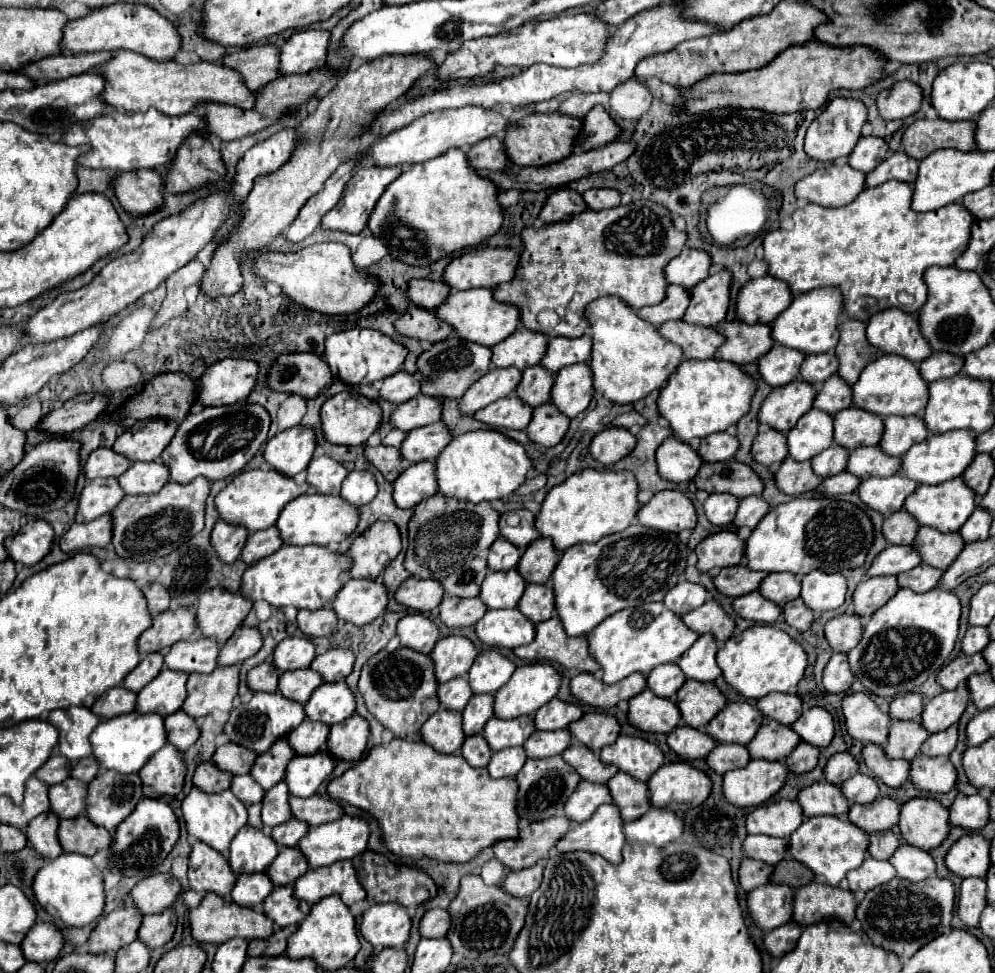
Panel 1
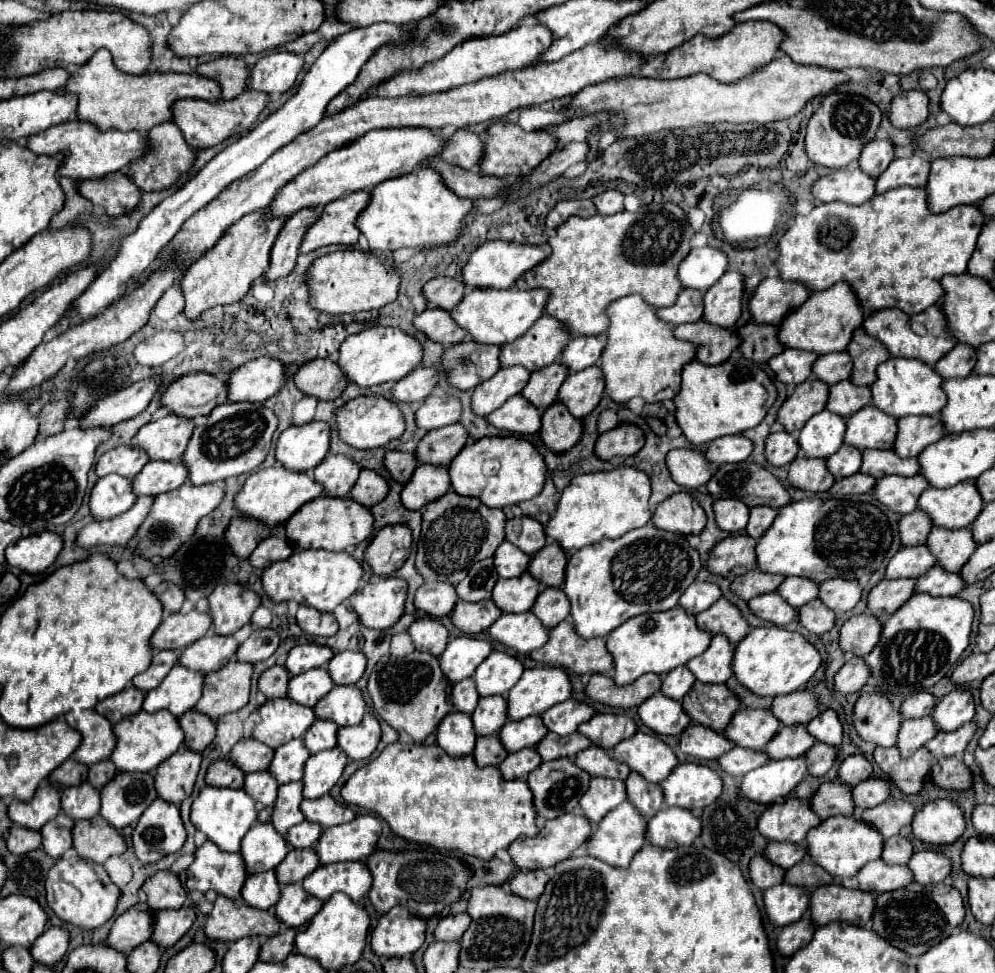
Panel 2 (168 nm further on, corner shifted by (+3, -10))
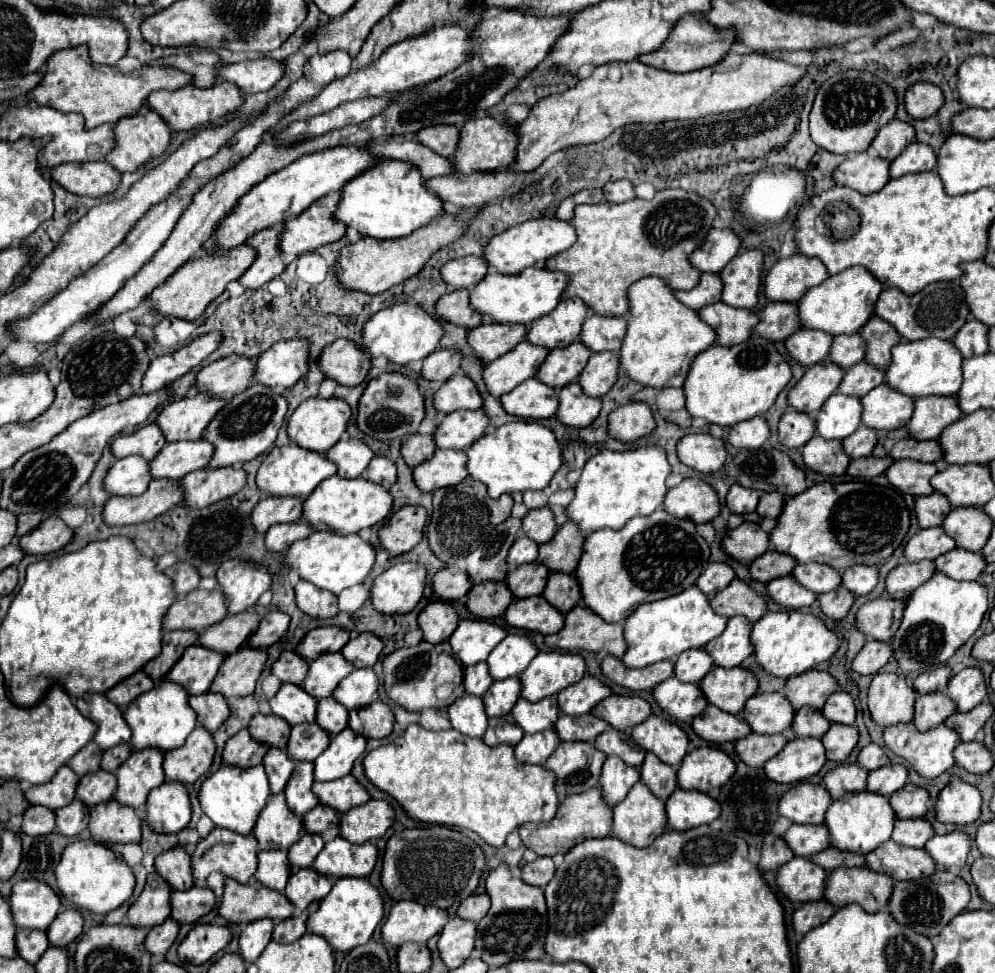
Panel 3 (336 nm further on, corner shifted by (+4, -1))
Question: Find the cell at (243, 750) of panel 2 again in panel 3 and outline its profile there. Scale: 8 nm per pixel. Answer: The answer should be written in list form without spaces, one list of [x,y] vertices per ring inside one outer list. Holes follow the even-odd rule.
[[[256,714],[250,720],[248,732],[254,740],[268,744],[268,748],[286,748],[288,736],[290,736],[290,726],[284,724],[282,718],[274,714]]]

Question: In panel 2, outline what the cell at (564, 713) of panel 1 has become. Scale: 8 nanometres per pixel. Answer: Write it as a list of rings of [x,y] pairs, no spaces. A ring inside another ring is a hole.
[[[567,699],[563,703],[557,703],[549,707],[543,713],[543,721],[549,731],[557,735],[569,735],[577,731],[577,727],[585,721],[589,721],[595,715],[595,709],[587,703],[579,703],[575,699]]]

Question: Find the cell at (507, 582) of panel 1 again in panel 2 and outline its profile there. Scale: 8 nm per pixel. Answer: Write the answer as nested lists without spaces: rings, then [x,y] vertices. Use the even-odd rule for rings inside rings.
[[[529,573],[513,579],[499,579],[493,589],[493,601],[503,613],[525,613],[533,607],[537,595],[541,593],[541,583]]]

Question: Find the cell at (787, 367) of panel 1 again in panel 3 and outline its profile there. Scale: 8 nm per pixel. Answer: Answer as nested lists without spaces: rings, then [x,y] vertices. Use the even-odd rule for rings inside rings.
[[[800,328],[786,340],[786,352],[800,366],[810,368],[828,356],[832,344],[832,336],[820,330],[804,330]]]

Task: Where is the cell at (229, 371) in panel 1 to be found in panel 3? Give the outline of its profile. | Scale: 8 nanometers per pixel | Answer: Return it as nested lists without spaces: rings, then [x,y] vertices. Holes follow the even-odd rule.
[[[286,340],[276,342],[272,348],[262,352],[254,362],[254,380],[272,388],[292,388],[308,370],[308,342]]]

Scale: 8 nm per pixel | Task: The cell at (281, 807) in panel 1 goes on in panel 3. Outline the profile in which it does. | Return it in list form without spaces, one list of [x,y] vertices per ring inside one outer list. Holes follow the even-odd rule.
[[[298,762],[284,790],[288,808],[292,808],[292,812],[298,816],[304,816],[318,804],[316,796],[312,794],[312,770],[312,762]]]

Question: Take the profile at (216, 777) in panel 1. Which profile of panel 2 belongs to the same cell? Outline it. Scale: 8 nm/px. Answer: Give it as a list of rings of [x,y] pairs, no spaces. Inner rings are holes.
[[[221,759],[215,761],[209,771],[207,771],[207,783],[217,785],[217,787],[243,787],[245,781],[245,773],[231,761],[231,759]]]

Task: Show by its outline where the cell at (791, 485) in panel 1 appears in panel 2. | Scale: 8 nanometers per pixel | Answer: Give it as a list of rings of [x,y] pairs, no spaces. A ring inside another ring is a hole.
[[[799,455],[791,465],[789,465],[789,483],[793,487],[813,491],[813,493],[823,493],[827,491],[833,483],[835,477],[827,469],[825,459],[809,459],[805,455]]]

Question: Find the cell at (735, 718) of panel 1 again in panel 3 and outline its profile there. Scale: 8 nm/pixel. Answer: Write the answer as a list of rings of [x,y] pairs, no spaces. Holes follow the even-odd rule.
[[[758,692],[746,702],[740,716],[756,734],[782,734],[792,724],[794,712],[784,694]]]

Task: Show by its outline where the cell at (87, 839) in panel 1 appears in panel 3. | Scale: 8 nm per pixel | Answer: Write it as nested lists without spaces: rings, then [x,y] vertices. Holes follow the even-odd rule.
[[[114,798],[90,808],[88,830],[94,840],[128,844],[140,840],[140,818],[132,808],[120,806]]]

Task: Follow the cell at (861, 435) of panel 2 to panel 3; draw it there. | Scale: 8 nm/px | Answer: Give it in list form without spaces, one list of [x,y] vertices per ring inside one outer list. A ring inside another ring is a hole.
[[[886,384],[870,390],[864,398],[860,398],[860,404],[862,424],[878,432],[904,428],[914,412],[914,400],[910,396],[894,392]]]

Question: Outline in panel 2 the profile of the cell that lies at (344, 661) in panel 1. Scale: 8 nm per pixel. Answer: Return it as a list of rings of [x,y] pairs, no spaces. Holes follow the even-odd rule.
[[[361,651],[337,653],[329,663],[329,673],[337,685],[353,685],[361,679],[367,667],[367,657]]]

